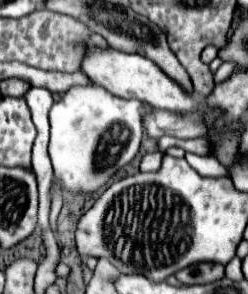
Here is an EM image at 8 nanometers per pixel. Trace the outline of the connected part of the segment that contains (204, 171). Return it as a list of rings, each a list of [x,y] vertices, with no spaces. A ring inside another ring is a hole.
[[[186,154],[186,162],[200,174],[200,176],[228,176],[228,170],[222,168],[222,164],[218,160],[214,160],[214,156],[198,156],[198,154]]]

